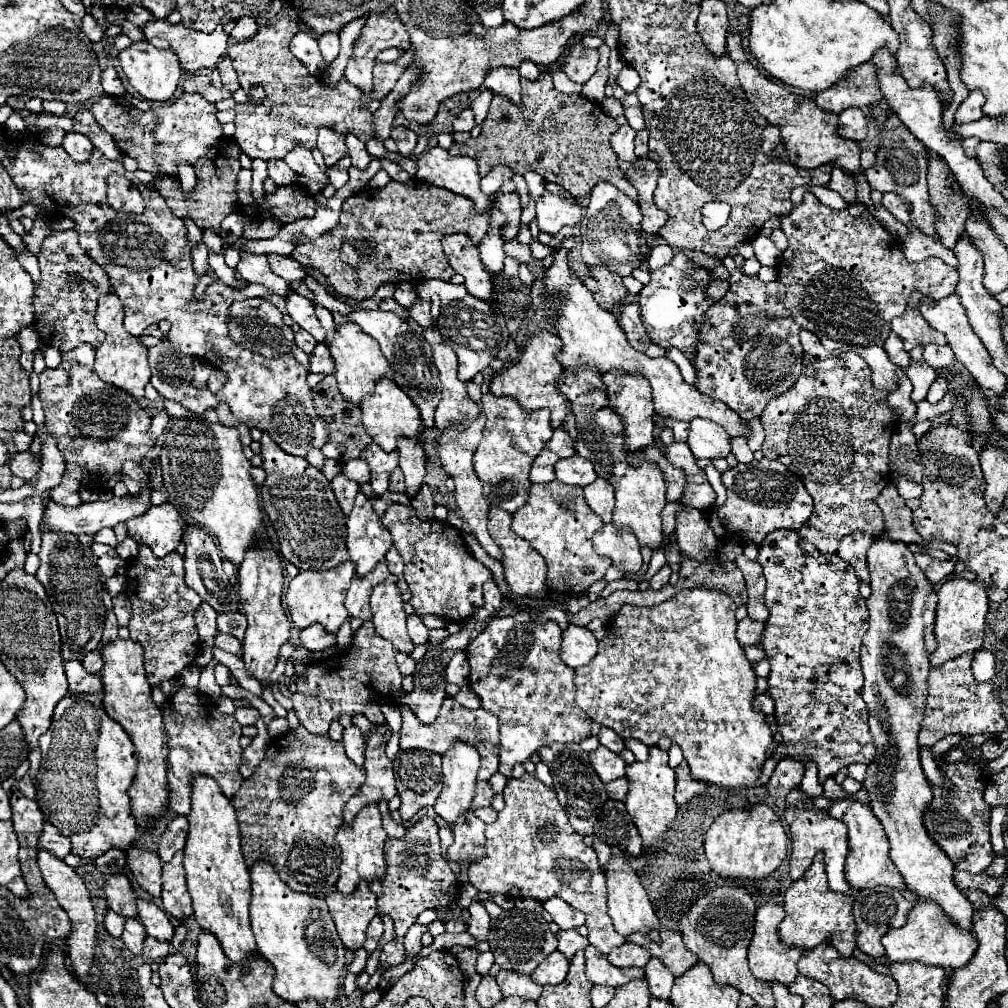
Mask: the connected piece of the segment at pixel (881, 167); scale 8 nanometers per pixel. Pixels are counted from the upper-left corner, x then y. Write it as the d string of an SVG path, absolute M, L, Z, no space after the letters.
M895 116L889 122L889 128L885 128L885 136L881 142L881 148L877 152L877 166L869 168L867 180L871 184L871 188L879 190L879 192L895 192L897 196L901 196L909 206L911 206L911 222L929 238L939 240L939 234L935 232L935 224L937 224L937 212L933 210L935 206L929 200L927 194L927 162L923 156L923 144L905 128L905 124Z

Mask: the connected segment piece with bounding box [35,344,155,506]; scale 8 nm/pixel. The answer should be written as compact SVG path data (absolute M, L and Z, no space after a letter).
M81 344L75 350L63 354L57 368L47 368L39 374L39 398L43 400L45 424L37 428L41 444L49 438L57 440L57 446L65 458L65 474L57 488L49 494L61 506L79 506L79 492L85 486L97 490L113 490L121 482L121 466L127 460L141 464L155 448L151 438L151 416L137 404L137 400L117 386L101 382L93 370L95 348Z

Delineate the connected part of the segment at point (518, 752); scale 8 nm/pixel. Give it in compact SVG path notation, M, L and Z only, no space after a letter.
M527 612L495 616L489 626L469 642L469 686L481 698L481 706L499 718L501 764L499 772L511 780L515 764L531 760L539 748L553 742L579 744L591 736L591 718L575 704L575 670L559 658L561 628L557 622L537 626Z

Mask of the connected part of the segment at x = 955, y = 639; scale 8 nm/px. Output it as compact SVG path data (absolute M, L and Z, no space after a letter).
M949 580L941 586L937 592L937 616L935 616L935 640L937 650L931 654L931 666L939 668L941 664L961 656L963 652L979 650L983 644L983 632L985 632L985 616L989 610L989 600L985 596L985 588L977 582L969 580Z

